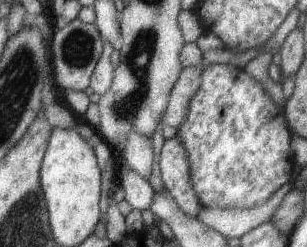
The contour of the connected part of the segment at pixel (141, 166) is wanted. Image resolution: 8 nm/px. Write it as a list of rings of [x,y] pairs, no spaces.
[[[134,131],[129,136],[126,145],[123,146],[122,152],[128,168],[144,180],[148,180],[152,174],[153,160],[155,160],[151,139],[147,139]]]

